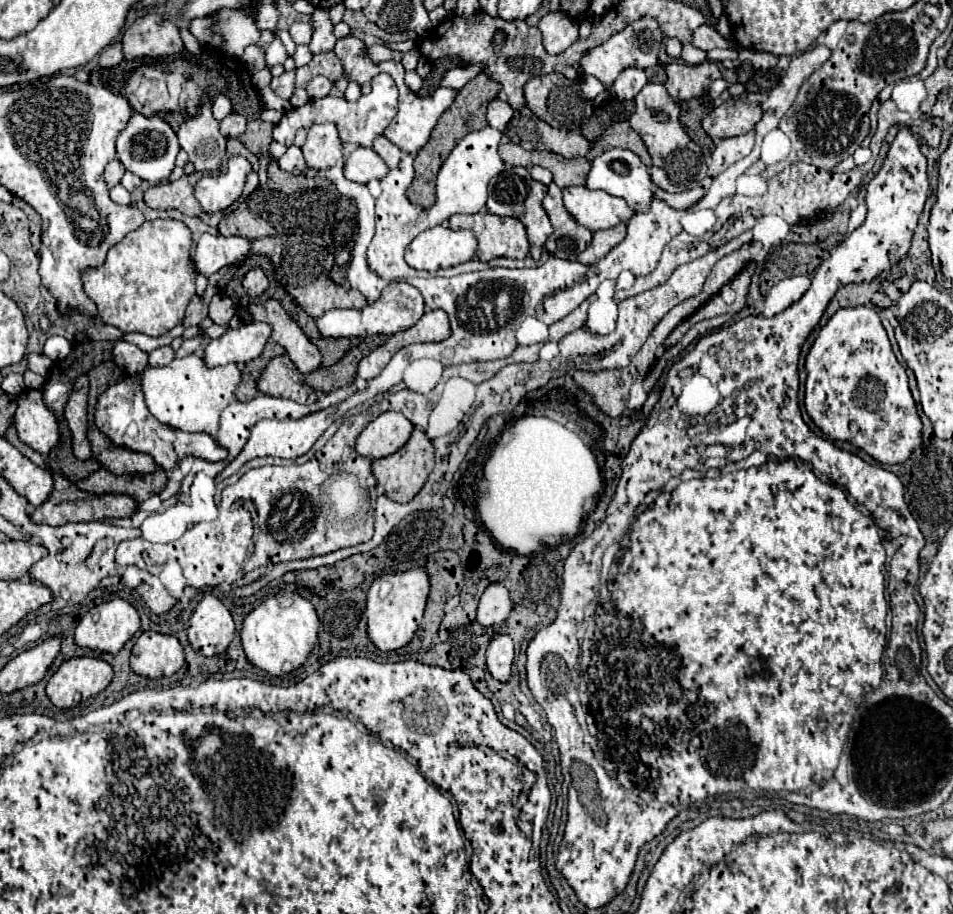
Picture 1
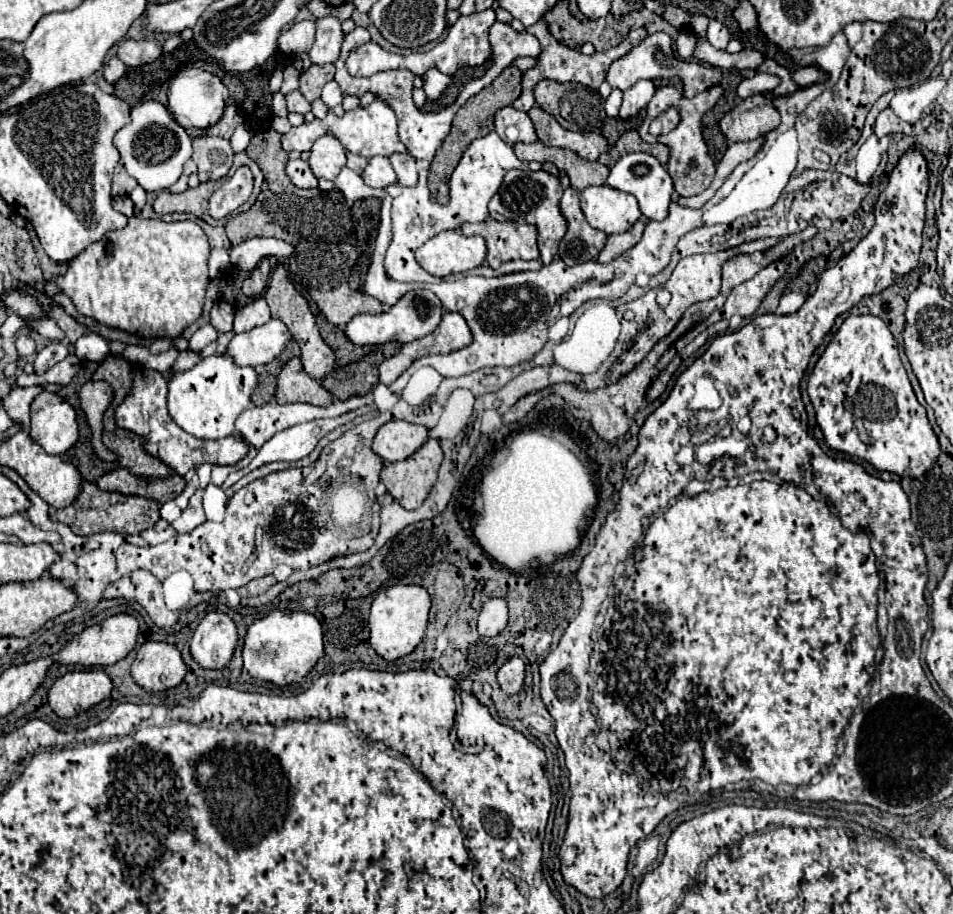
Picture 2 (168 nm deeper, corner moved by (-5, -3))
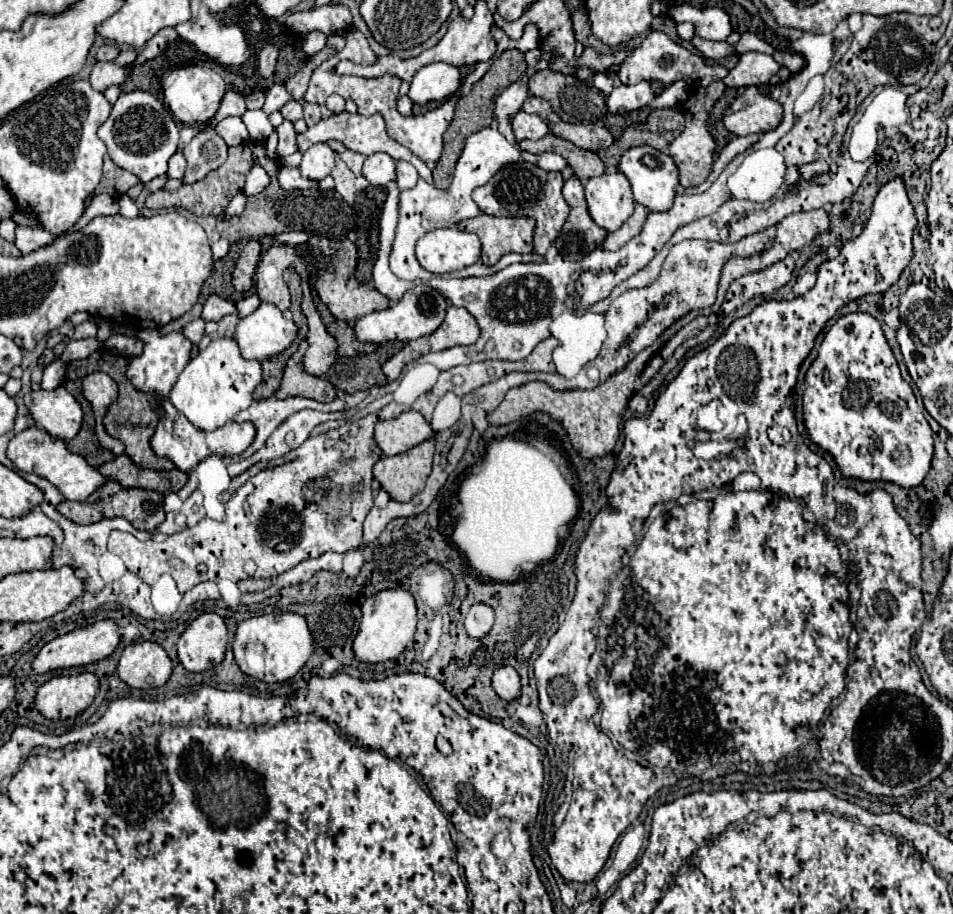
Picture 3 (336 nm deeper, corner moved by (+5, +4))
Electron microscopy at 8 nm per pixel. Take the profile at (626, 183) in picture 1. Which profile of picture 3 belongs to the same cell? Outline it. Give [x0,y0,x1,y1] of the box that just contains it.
[618,146,678,212]

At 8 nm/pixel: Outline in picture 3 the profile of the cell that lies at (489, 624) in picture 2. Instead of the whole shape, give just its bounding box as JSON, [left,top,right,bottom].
[466,602,494,638]

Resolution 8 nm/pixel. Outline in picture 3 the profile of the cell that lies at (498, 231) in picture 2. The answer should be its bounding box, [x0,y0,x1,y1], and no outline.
[458,214,532,266]

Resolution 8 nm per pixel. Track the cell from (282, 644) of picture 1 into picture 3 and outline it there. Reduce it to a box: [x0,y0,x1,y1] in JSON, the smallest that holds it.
[232,612,314,682]

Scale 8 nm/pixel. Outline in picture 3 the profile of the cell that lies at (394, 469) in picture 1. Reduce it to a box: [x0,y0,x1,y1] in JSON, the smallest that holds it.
[374,438,434,502]

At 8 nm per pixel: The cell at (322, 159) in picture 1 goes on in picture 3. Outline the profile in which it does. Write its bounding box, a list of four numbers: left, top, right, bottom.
[300,142,336,180]

